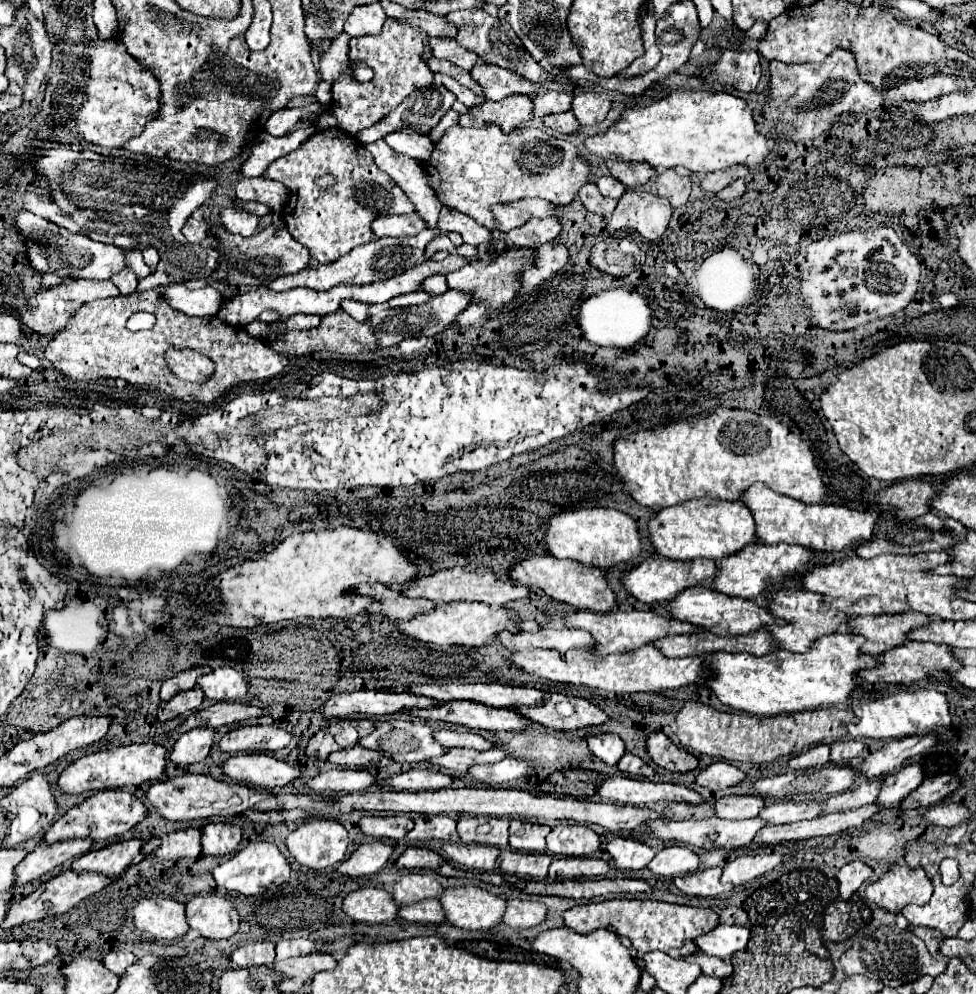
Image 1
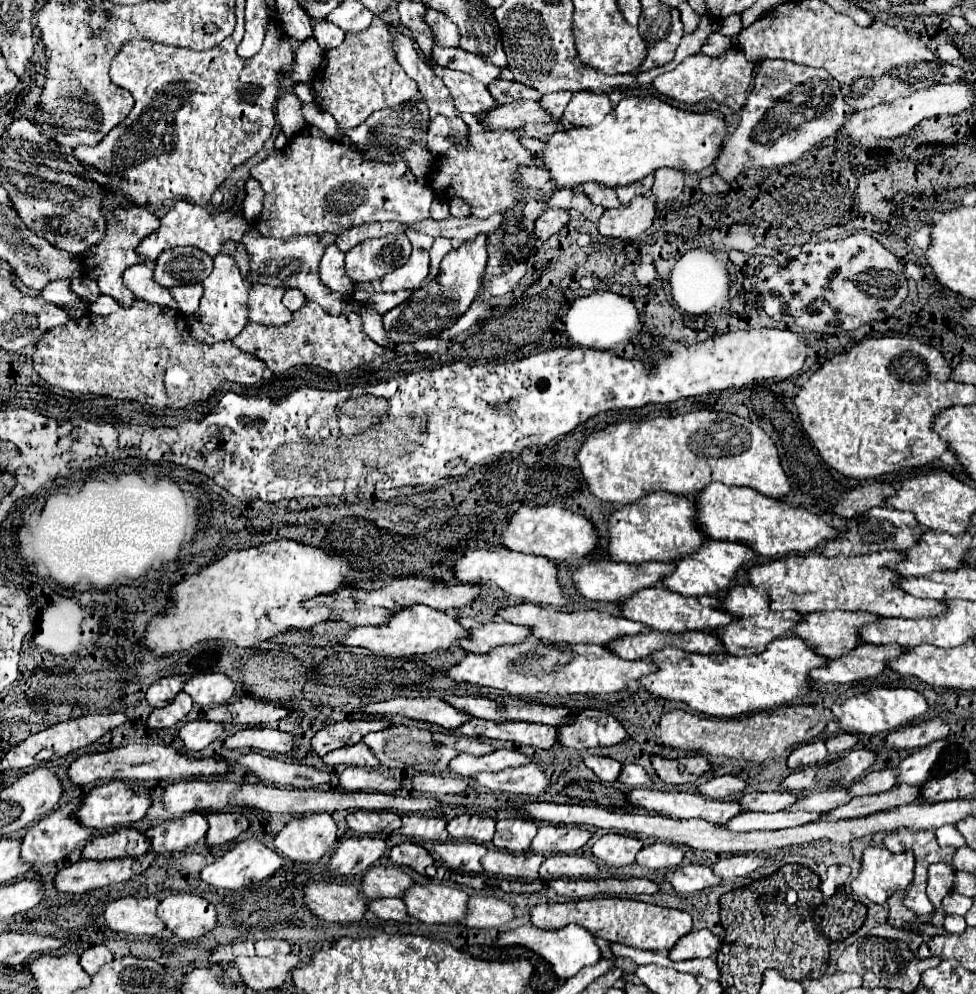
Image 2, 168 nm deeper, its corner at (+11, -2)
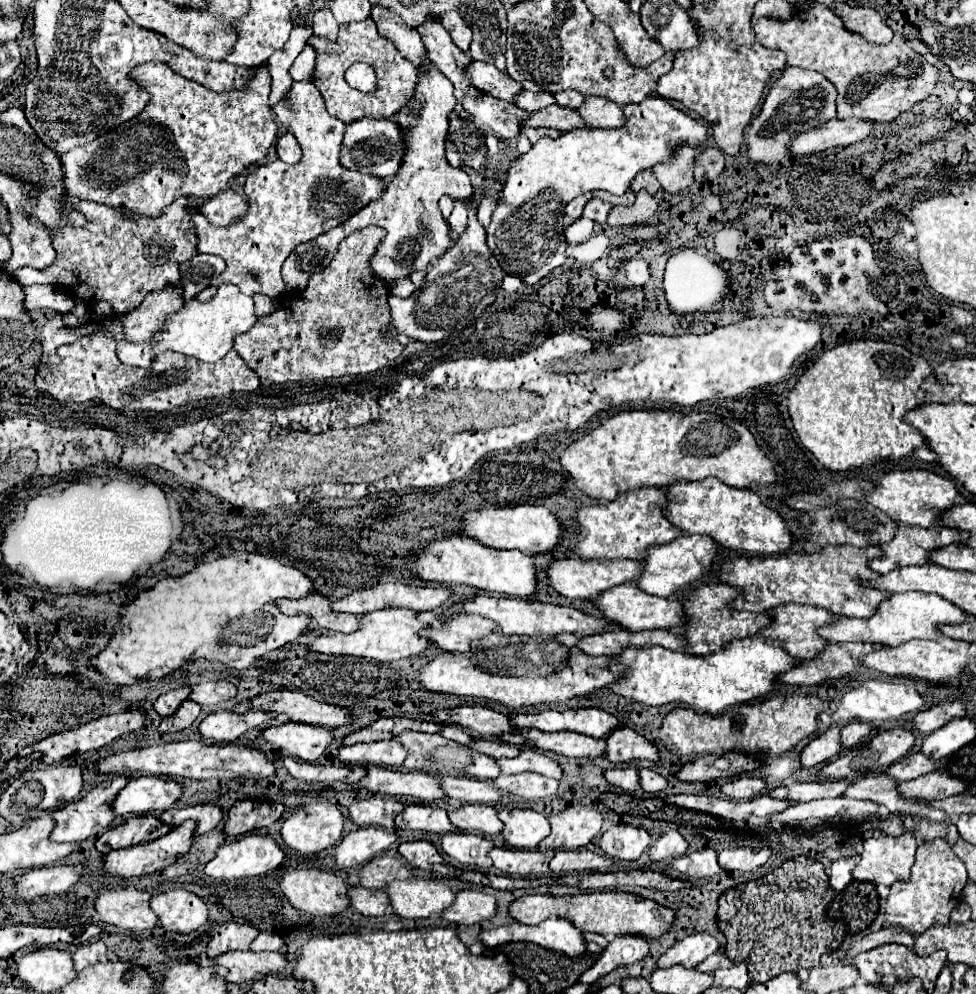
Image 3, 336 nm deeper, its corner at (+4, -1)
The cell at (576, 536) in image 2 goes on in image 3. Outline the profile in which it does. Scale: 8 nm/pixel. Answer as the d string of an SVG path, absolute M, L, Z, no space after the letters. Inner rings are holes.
M523 504L513 508L505 506L505 508L487 508L481 512L467 512L463 532L469 538L497 550L515 548L529 554L543 554L543 552L555 550L557 542L565 536L565 526L549 508L537 506L537 504Z

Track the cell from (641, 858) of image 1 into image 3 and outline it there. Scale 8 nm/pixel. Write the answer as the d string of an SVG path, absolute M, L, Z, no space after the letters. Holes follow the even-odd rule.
M621 824L609 828L601 836L599 846L611 858L637 860L649 846L649 834L643 828Z

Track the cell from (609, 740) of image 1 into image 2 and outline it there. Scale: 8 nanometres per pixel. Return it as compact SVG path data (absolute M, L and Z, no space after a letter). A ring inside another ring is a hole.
M584 757L584 763L596 773L596 777L604 783L614 783L620 775L620 769L622 769L622 763L618 763L616 759L610 759L610 757Z

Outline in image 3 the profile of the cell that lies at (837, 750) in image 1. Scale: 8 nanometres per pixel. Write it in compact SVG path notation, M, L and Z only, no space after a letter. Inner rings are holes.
M851 722L847 726L841 728L841 748L853 748L857 746L863 738L867 738L871 732L869 724L861 724L861 722Z

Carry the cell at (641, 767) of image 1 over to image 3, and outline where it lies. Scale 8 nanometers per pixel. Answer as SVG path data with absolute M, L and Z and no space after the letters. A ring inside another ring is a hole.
M641 768L639 770L639 782L641 782L641 788L645 790L645 792L651 792L651 794L655 794L655 792L661 792L661 790L665 790L667 788L667 780L661 776L661 774L657 774L657 772L653 772L653 770L649 770L649 768Z

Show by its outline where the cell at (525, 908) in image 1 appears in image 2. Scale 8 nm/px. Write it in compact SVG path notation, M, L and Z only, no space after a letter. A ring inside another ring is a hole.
M470 897L466 907L464 925L466 927L480 927L480 929L492 929L492 927L504 927L514 917L512 905L508 905L502 899L496 897Z

